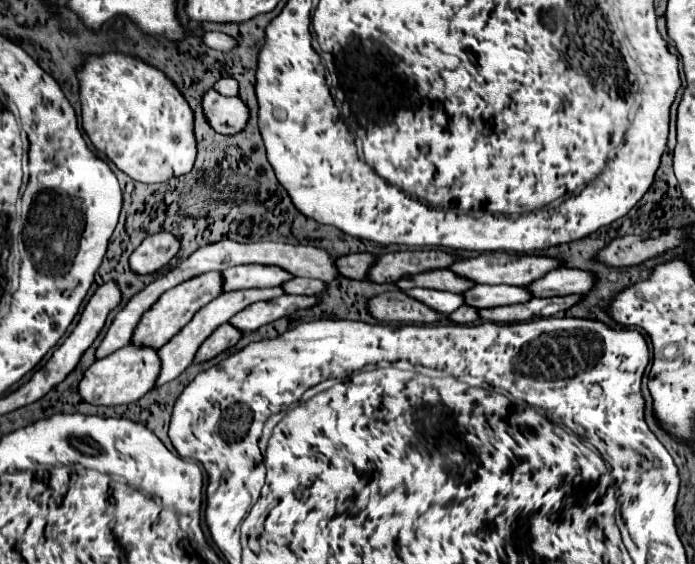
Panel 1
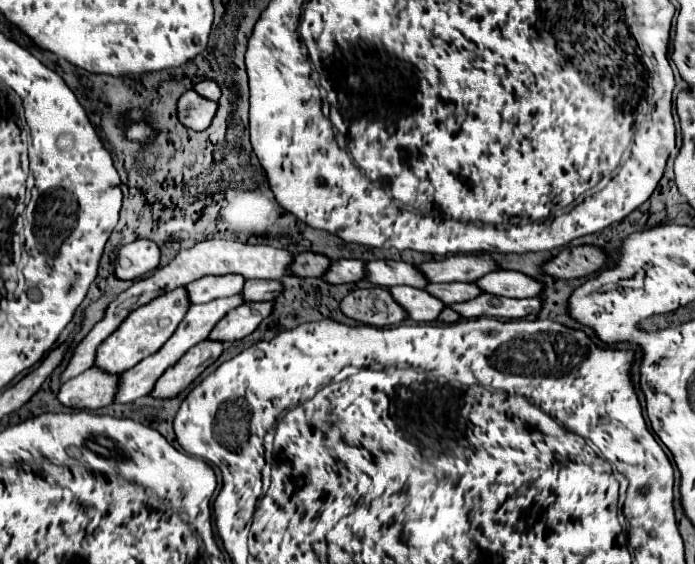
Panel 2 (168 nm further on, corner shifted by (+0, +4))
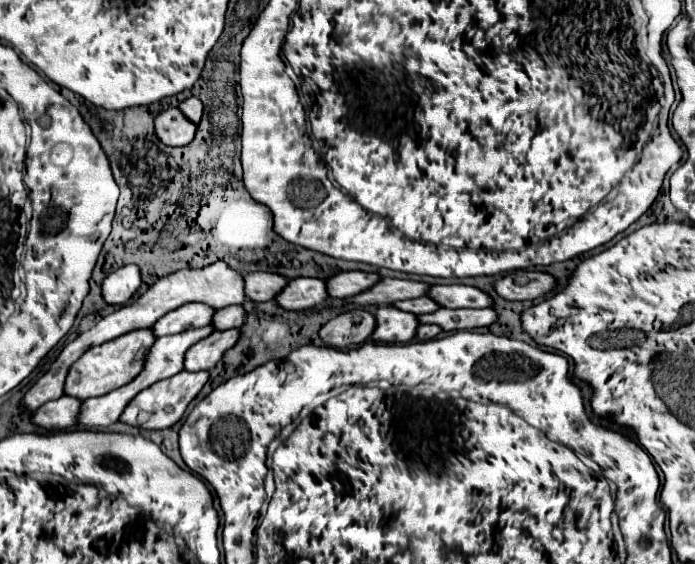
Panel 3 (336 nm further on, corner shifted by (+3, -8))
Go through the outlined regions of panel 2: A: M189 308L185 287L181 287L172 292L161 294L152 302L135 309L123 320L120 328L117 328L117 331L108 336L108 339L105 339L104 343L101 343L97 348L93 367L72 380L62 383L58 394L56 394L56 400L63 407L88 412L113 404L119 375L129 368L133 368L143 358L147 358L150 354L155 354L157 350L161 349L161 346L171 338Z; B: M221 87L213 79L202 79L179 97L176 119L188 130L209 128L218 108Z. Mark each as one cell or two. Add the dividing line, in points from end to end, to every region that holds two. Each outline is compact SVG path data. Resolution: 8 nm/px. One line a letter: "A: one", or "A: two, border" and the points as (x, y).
A: two, border (93, 367), (96, 366), (104, 371), (118, 375)
B: two, border (192, 89), (204, 98), (216, 102)

